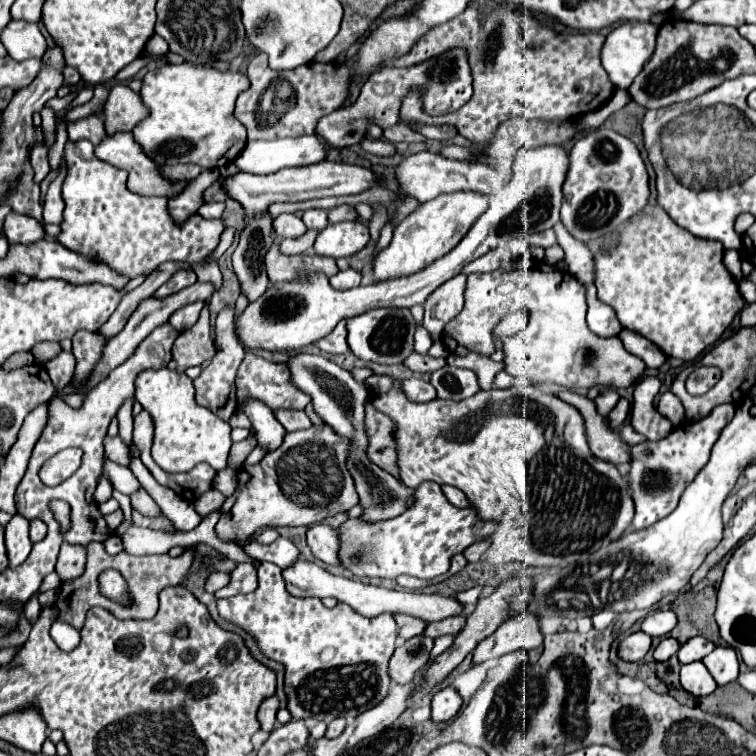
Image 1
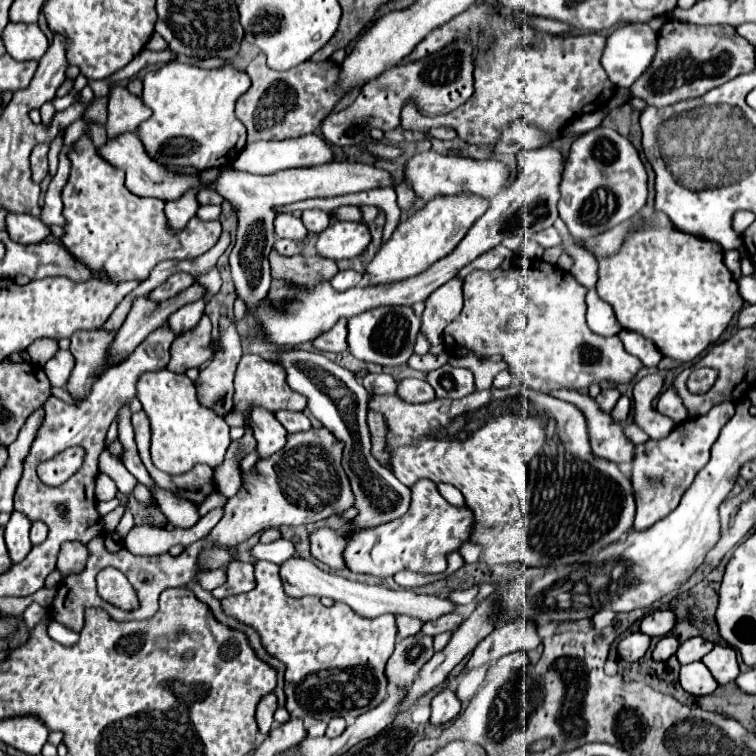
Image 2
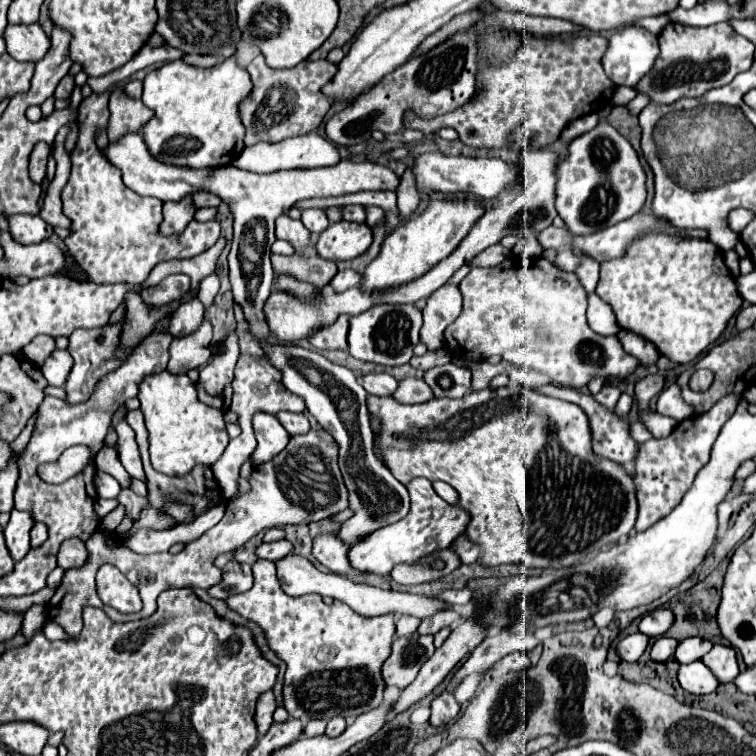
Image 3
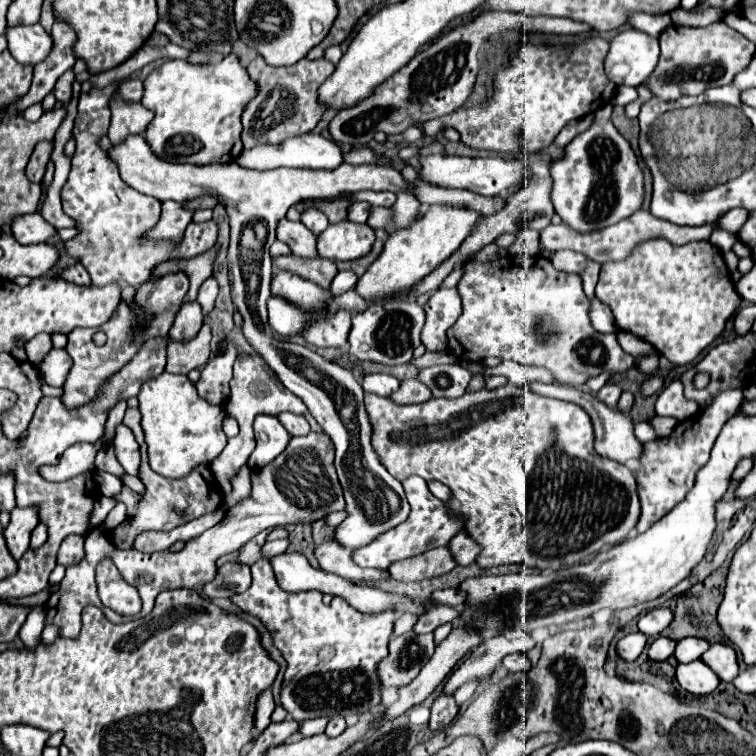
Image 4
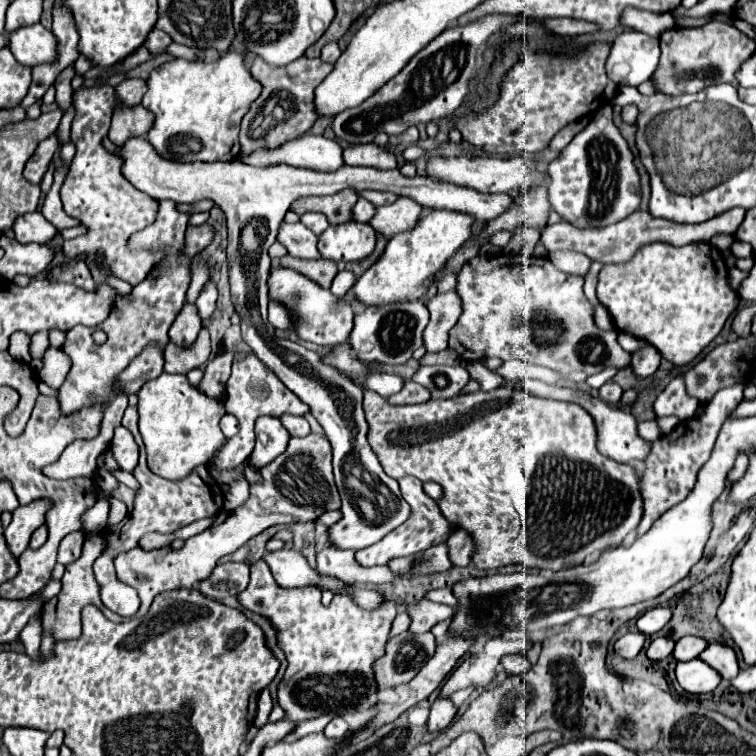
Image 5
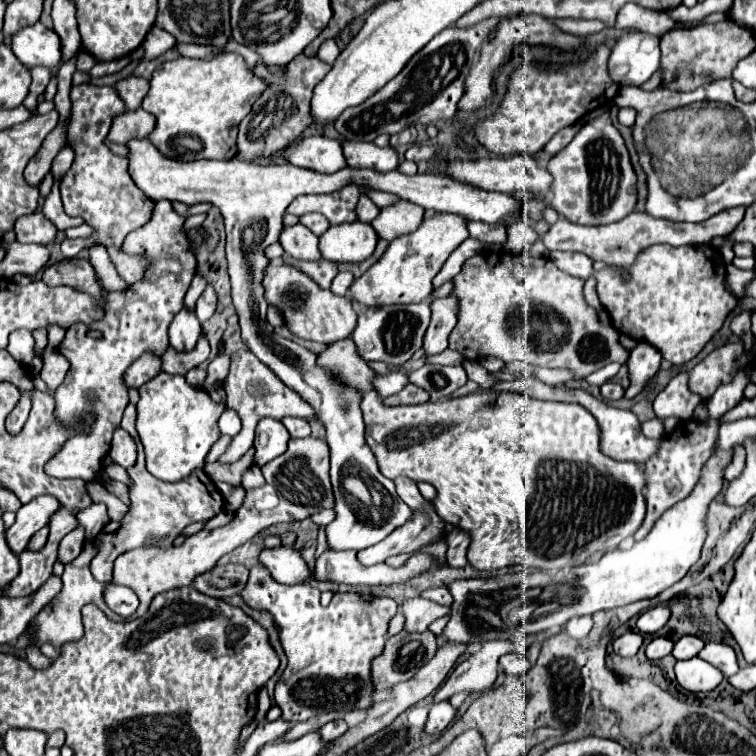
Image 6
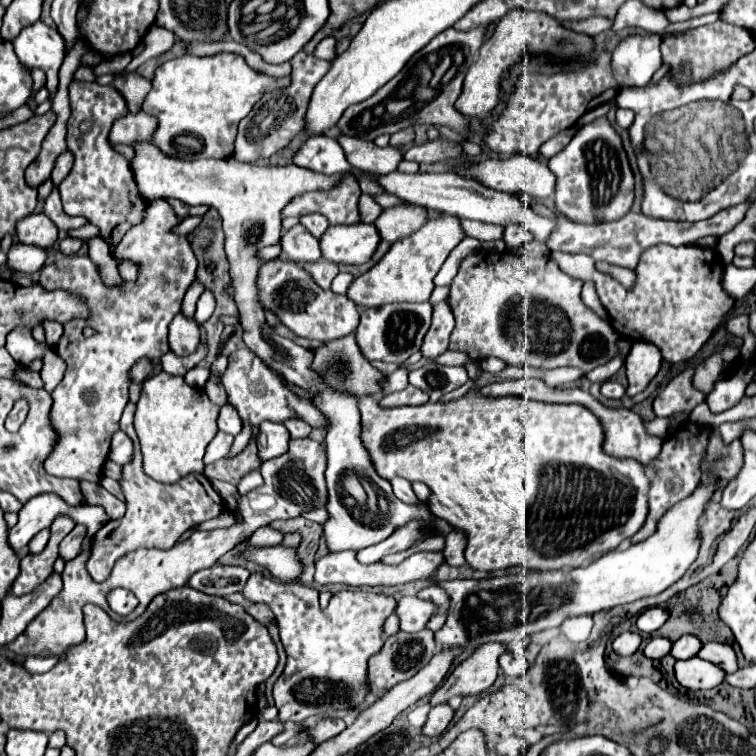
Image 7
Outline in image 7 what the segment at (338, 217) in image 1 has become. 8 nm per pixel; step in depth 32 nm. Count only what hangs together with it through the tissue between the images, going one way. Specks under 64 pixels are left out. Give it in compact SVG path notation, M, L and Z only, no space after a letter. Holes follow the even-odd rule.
M368 194L360 196L360 206L358 208L360 208L362 222L374 222L380 216L380 212L382 212L382 206Z

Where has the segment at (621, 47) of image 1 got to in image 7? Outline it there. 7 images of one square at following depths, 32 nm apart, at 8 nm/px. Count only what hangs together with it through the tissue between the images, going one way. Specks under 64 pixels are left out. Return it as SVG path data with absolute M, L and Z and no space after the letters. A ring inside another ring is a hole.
M630 34L612 52L612 70L620 86L646 86L662 66L658 34Z

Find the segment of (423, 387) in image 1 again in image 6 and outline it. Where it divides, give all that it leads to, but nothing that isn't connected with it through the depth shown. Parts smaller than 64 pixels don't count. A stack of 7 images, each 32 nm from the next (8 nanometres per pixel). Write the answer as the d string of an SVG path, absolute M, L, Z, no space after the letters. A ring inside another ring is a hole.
M408 384L402 392L392 394L388 398L384 398L386 406L402 406L402 404L424 404L428 402L428 392L424 392L422 388L416 388L414 384Z

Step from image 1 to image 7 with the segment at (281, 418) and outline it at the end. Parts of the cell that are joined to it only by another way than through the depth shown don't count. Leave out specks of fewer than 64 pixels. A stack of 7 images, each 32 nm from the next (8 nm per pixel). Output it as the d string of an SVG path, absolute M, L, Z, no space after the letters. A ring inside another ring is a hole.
M286 420L284 426L288 428L288 432L290 432L292 438L308 438L308 434L310 434L310 430L312 430L312 428L310 428L308 424L304 424L302 420Z

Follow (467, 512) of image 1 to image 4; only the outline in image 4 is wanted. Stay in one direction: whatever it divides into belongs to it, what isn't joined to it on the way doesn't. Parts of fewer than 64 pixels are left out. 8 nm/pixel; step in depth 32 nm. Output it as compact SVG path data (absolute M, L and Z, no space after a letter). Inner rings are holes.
M408 476L406 480L402 480L402 486L404 486L404 492L406 492L408 504L412 506L412 512L410 512L408 520L404 520L396 528L384 532L384 536L380 536L372 544L354 550L352 556L360 558L362 568L388 568L396 560L422 554L422 552L426 552L430 548L436 548L436 546L446 546L448 540L462 528L462 522L458 518L452 518L446 512L444 502L434 498L428 492L424 480L420 480L418 476Z

